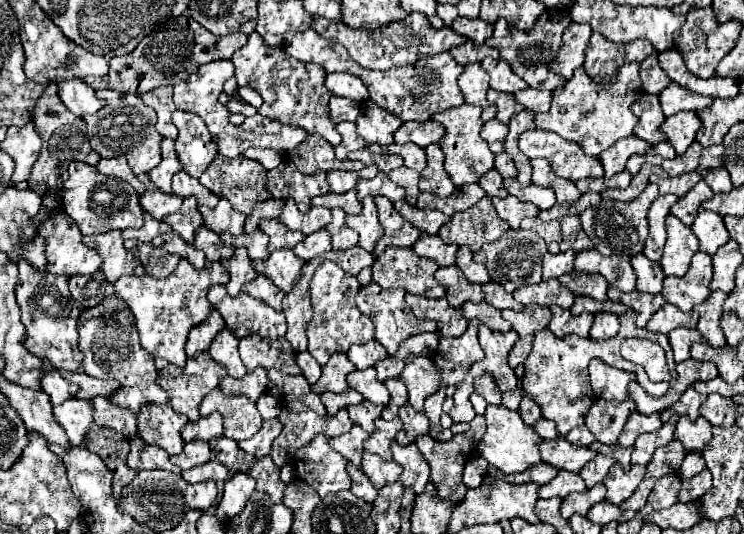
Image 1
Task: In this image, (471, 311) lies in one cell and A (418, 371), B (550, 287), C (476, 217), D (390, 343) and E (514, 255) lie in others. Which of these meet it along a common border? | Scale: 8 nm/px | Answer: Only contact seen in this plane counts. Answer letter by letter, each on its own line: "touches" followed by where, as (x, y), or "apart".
A: apart
B: apart
C: apart
D: apart
E: apart

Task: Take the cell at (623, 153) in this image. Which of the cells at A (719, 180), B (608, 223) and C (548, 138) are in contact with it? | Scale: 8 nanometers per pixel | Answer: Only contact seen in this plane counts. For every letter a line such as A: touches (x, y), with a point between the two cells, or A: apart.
A: apart
B: apart
C: touches (602, 165)

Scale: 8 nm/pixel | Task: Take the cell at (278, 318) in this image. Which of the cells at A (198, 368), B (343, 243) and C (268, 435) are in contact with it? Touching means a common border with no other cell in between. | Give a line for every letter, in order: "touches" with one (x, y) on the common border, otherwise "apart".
A: apart
B: apart
C: apart

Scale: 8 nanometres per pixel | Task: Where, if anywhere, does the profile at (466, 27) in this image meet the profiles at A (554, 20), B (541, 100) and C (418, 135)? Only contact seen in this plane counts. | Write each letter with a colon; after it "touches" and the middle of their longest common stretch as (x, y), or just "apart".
A: touches (491, 35)
B: apart
C: apart

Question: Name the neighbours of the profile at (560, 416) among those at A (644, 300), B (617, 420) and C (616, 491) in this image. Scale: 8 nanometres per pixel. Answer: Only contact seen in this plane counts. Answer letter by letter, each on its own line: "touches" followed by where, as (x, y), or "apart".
A: touches (637, 316)
B: touches (588, 411)
C: apart

